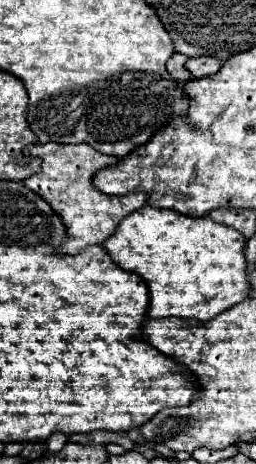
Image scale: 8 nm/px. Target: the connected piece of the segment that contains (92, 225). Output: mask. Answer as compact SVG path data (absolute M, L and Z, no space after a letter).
M44 143L44 145L28 145L24 149L26 155L34 155L42 159L42 171L34 173L24 181L28 189L38 193L42 199L50 203L50 207L62 217L68 227L70 239L62 243L60 251L68 255L78 255L86 245L102 245L118 227L118 223L130 215L132 211L148 205L148 195L124 195L114 197L98 191L94 187L94 175L100 169L106 169L118 161L118 157L102 155L90 145L64 145L64 143Z

